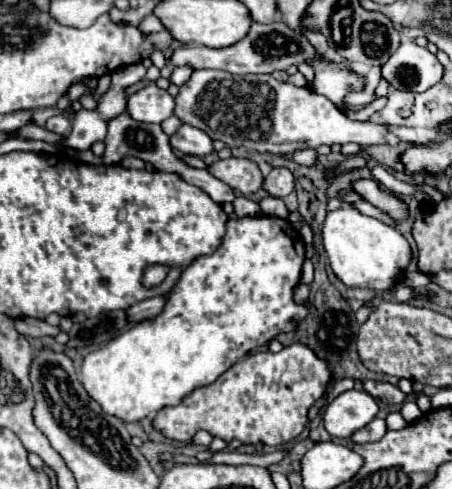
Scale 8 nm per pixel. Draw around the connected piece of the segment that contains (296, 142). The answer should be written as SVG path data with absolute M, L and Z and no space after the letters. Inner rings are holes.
M193 70L189 82L185 82L179 88L179 94L175 98L175 116L181 118L187 124L193 124L195 128L201 128L209 132L213 140L223 140L229 148L245 148L255 152L271 152L271 154L291 154L305 148L317 148L321 144L333 146L333 144L347 144L355 142L359 146L375 146L385 144L385 138L389 134L389 128L385 124L375 122L357 122L351 120L345 112L341 112L331 100L325 100L325 96L313 92L311 88L297 88L289 82L279 82L271 74L229 74L225 70Z

